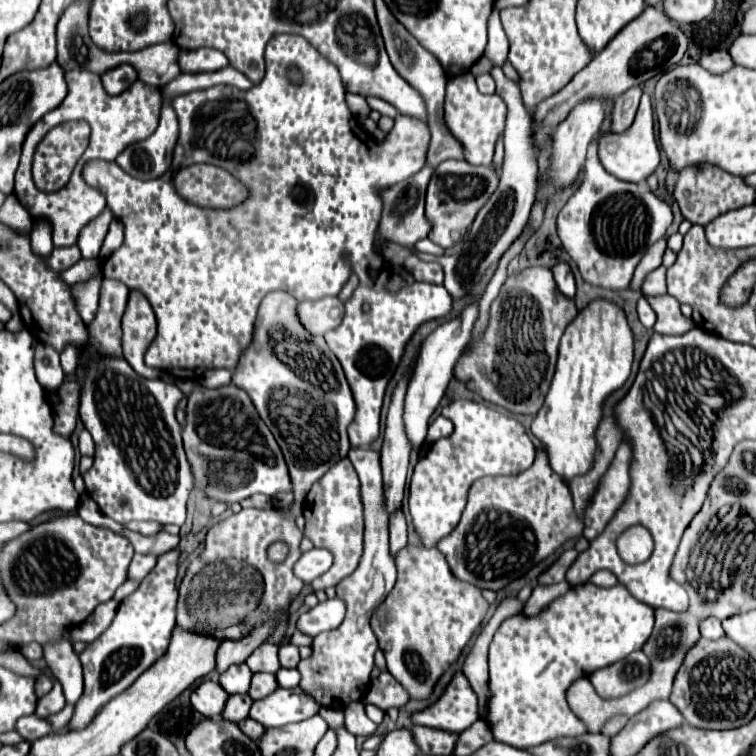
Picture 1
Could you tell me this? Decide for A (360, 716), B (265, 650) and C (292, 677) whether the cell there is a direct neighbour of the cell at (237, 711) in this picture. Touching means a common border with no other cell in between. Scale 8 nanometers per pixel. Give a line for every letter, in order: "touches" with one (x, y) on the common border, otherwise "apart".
A: apart
B: apart
C: apart

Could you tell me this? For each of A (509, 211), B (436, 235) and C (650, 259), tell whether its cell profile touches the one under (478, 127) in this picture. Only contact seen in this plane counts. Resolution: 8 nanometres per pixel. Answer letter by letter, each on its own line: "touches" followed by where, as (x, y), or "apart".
A: touches (506, 110)
B: touches (475, 165)
C: apart

